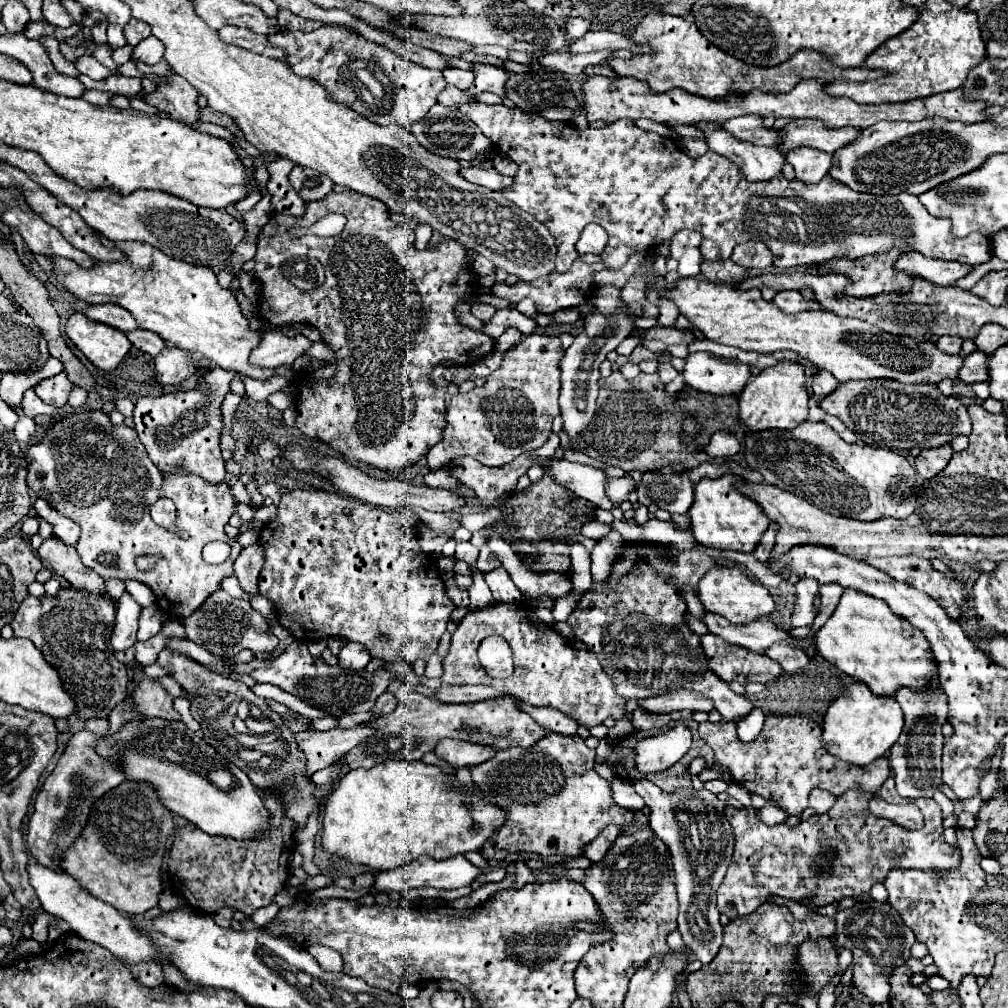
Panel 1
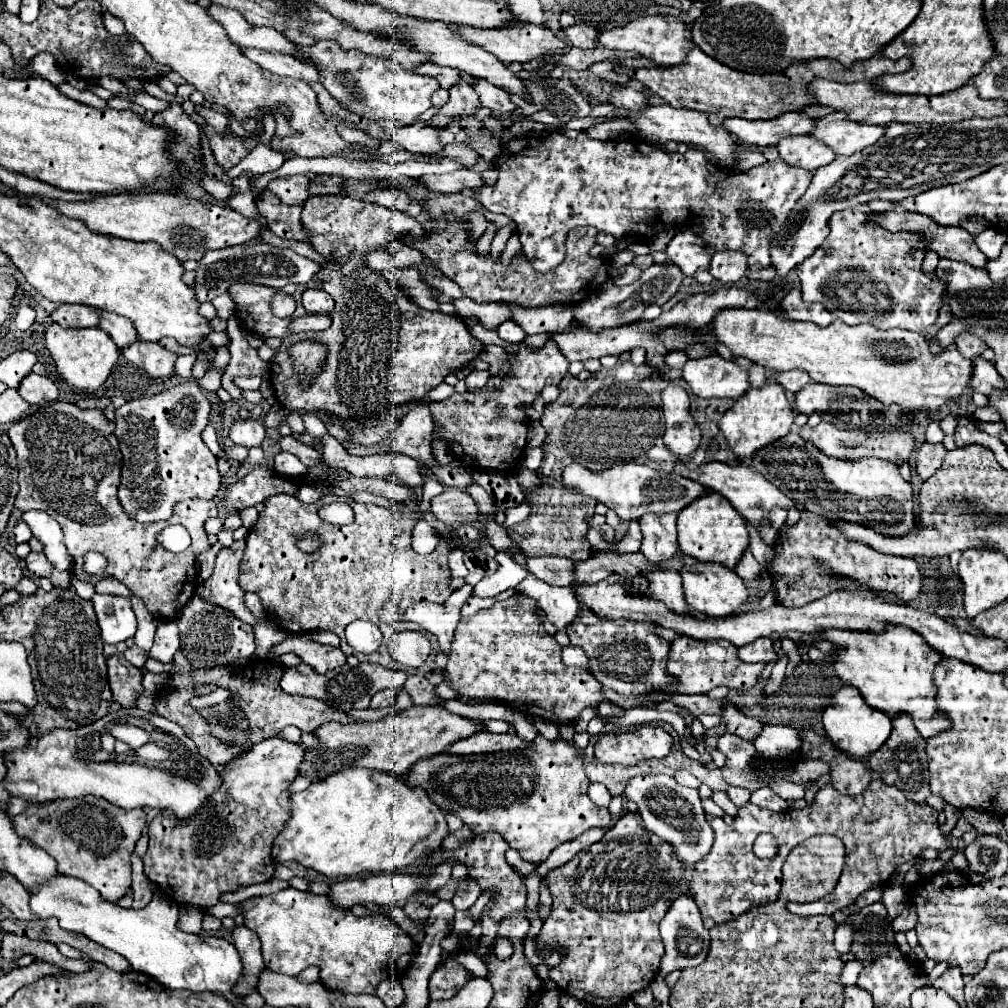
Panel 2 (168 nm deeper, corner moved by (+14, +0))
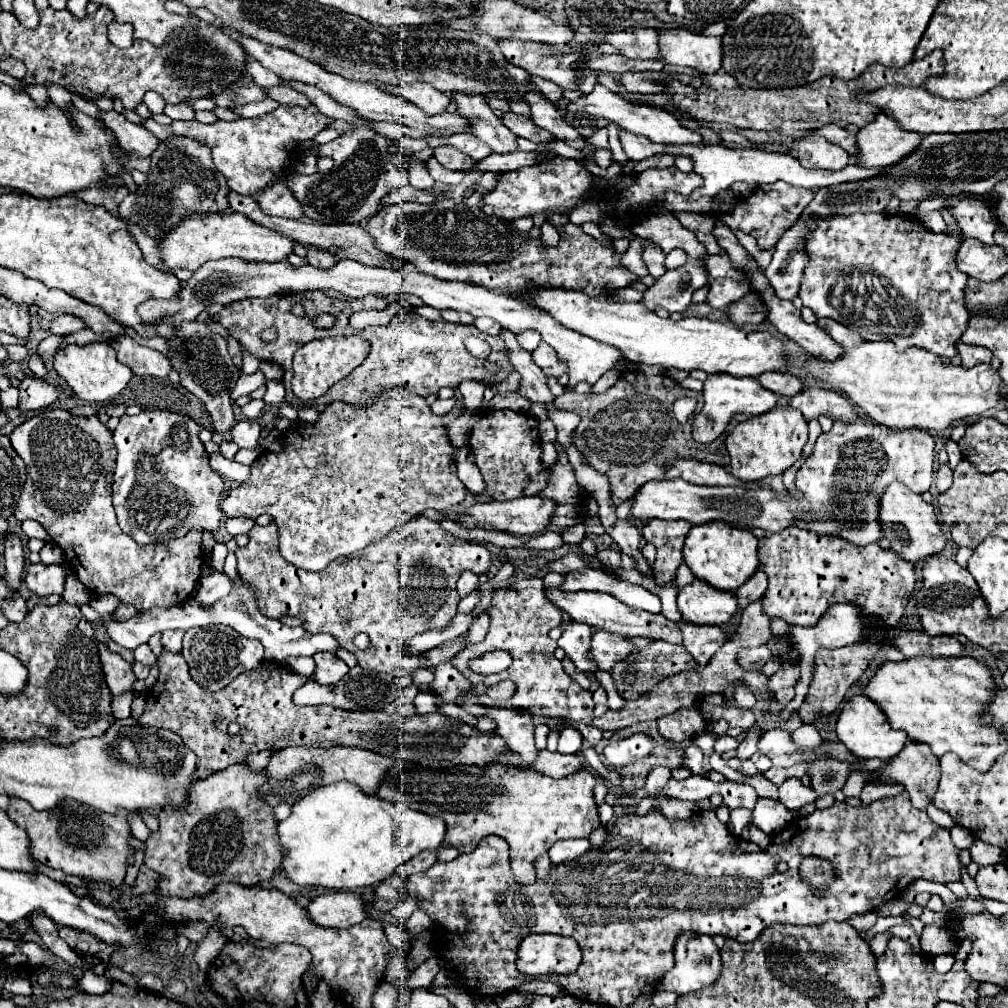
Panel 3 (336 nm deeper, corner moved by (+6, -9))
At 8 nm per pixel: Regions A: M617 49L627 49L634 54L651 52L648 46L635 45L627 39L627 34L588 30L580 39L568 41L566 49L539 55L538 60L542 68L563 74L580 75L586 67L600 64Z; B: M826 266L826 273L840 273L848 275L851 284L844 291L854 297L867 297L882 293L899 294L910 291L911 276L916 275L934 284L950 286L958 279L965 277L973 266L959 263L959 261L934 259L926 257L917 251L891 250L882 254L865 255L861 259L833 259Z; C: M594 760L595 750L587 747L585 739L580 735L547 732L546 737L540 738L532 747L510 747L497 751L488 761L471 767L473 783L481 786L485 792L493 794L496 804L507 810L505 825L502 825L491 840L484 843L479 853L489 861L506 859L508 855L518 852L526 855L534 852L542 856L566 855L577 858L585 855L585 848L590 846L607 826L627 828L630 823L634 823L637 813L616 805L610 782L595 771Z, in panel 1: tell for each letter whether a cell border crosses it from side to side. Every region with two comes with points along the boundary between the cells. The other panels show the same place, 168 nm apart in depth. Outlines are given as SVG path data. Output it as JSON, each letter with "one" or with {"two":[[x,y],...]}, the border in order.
{"A":{"two":[[566,49],[572,53],[601,50],[609,53]]},"B":{"two":[[905,252],[894,261],[892,266],[896,270],[903,271],[910,276]]},"C":"one"}

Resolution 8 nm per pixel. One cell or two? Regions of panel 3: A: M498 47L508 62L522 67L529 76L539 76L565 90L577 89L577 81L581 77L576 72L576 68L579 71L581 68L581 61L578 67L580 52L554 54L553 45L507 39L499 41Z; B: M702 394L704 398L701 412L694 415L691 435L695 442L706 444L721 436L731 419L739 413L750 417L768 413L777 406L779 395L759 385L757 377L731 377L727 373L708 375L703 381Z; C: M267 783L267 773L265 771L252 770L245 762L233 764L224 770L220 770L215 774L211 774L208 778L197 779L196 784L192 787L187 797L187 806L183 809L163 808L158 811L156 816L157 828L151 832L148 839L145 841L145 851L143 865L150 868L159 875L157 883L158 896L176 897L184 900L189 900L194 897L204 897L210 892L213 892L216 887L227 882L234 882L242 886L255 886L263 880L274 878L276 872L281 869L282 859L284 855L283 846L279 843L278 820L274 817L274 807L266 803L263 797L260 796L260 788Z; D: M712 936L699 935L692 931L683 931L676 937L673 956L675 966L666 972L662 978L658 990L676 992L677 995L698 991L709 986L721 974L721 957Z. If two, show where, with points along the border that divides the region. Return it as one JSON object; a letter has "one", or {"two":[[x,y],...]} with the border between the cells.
{"A":"one","B":"one","C":"one","D":"one"}

